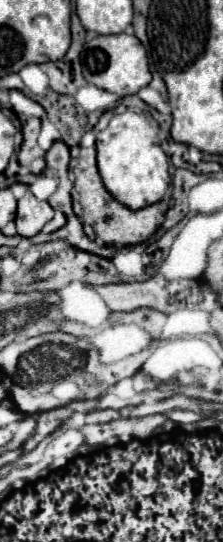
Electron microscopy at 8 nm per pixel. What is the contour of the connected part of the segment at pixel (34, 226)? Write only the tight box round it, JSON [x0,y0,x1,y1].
[16,192,54,236]

